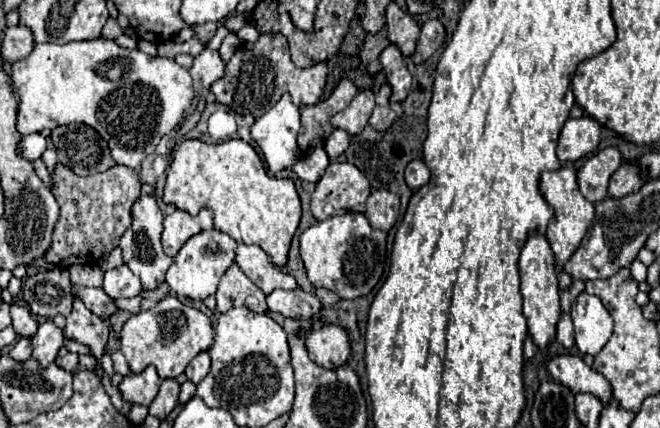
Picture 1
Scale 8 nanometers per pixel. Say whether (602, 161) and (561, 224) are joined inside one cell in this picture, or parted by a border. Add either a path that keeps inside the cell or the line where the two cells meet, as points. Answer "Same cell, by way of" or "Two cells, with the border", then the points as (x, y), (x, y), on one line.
Two cells, with the border (578, 170), (577, 182), (579, 190), (594, 205)

